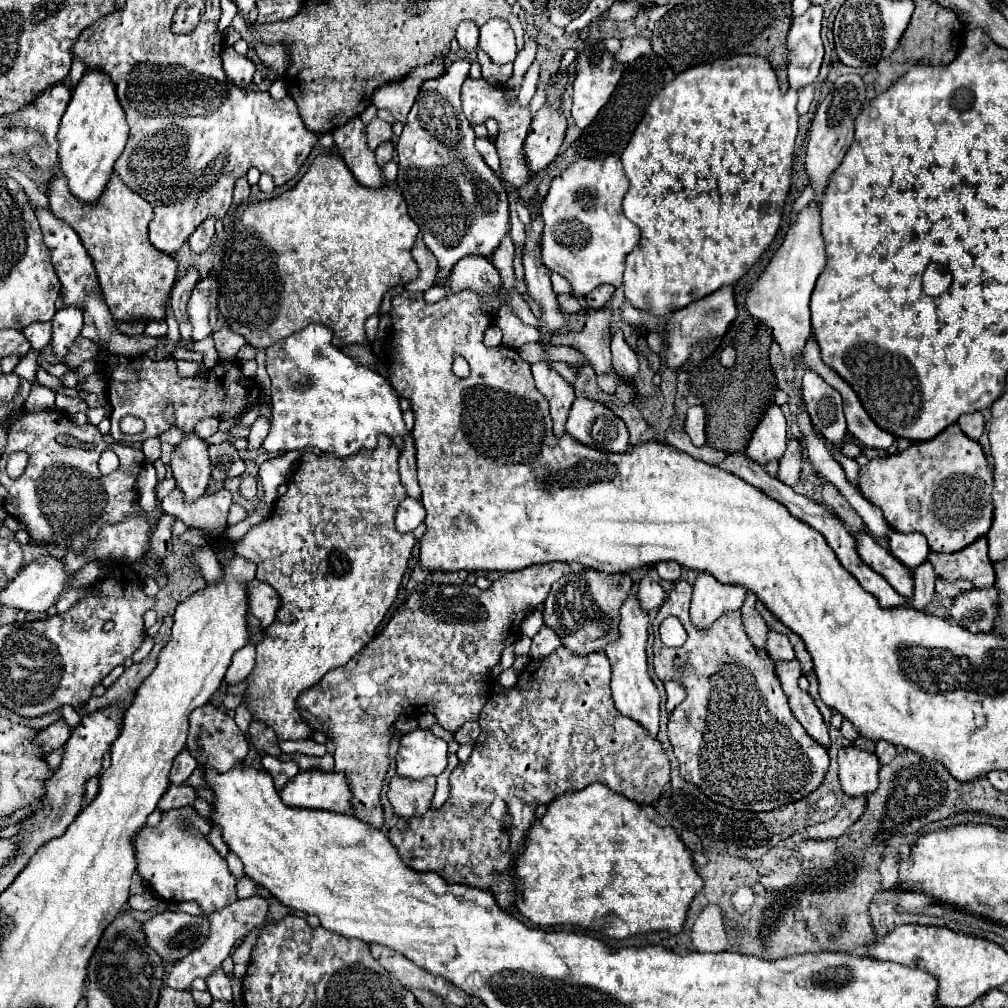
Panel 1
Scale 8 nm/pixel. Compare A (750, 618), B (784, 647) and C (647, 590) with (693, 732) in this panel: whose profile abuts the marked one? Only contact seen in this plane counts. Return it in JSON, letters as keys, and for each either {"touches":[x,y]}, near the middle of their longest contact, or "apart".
{"A":{"touches":[747,634]},"B":{"touches":[768,656]},"C":{"touches":[663,602]}}

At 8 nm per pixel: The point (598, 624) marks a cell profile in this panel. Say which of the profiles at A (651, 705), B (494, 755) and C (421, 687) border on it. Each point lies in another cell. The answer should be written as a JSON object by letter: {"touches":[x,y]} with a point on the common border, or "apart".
{"A":{"touches":[618,624]},"B":{"touches":[580,656]},"C":{"touches":[554,584]}}

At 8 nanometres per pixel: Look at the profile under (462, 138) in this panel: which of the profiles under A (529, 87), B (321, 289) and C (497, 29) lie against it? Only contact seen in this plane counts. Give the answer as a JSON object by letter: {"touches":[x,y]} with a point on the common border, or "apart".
{"A":"apart","B":{"touches":[407,209]},"C":"apart"}

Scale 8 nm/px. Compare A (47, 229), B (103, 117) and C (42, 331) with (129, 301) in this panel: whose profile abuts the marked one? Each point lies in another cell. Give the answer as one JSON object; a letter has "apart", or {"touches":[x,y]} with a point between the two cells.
{"A":{"touches":[81,243]},"B":{"touches":[80,199]},"C":"apart"}

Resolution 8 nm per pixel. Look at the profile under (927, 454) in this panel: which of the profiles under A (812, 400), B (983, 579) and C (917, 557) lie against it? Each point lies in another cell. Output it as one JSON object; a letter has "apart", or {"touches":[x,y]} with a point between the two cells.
{"A":{"touches":[857,475]},"B":{"touches":[958,549]},"C":{"touches":[912,531]}}

